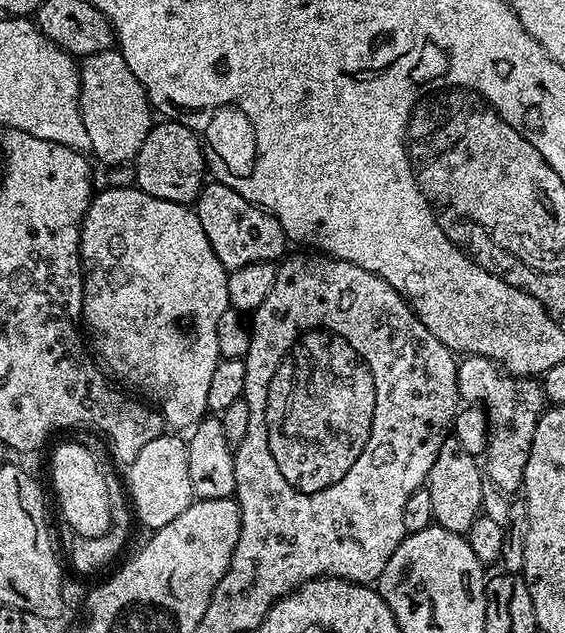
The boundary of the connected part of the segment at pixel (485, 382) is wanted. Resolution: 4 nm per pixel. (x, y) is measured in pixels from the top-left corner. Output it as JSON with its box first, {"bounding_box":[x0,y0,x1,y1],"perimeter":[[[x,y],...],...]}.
{"bounding_box":[458,355,548,497],"perimeter":[[[466,355],[458,364],[458,398],[467,404],[477,405],[486,412],[488,441],[484,452],[484,475],[489,486],[507,497],[521,492],[524,465],[528,465],[528,453],[532,453],[532,437],[536,433],[536,425],[543,411],[548,407],[548,400],[542,391],[541,382],[534,377],[519,377],[503,371],[488,357]]]}

